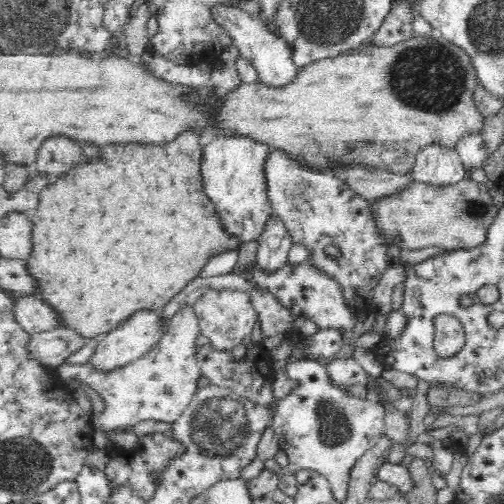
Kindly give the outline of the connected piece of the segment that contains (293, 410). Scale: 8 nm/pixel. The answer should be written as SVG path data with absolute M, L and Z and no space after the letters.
M290 362L286 368L295 385L278 401L279 410L272 426L273 433L278 436L279 447L289 460L277 488L295 497L299 490L299 472L313 471L326 479L331 497L341 503L346 498L348 470L352 463L374 447L386 431L386 407L372 396L366 400L353 399L349 393L332 387L321 362Z

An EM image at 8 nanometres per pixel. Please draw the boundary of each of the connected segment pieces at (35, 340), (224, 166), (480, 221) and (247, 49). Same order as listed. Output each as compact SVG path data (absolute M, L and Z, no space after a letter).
M62 326L50 333L32 335L31 350L43 364L58 368L84 348L96 348L107 335L82 336L76 330Z
M223 133L205 147L204 162L202 162L202 177L208 197L217 208L219 218L228 234L235 236L240 243L258 242L266 232L270 222L276 219L268 198L268 179L266 178L266 162L270 152L274 150L264 142L259 142L248 135Z
M467 177L445 187L410 182L402 192L374 202L373 206L388 242L399 234L402 248L412 250L429 246L449 251L481 247L488 242L489 228L501 214L485 185Z
M214 8L213 14L232 35L234 45L240 50L240 56L250 61L258 71L261 82L268 88L288 88L298 80L299 68L294 62L292 47L274 28L268 28L257 17L236 8Z

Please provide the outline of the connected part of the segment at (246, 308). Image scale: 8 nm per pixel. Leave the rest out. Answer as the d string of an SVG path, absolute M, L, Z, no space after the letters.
M208 288L206 294L200 295L193 305L198 315L199 332L220 351L231 350L242 340L250 337L252 326L258 319L256 307L252 304L252 297L248 291Z

